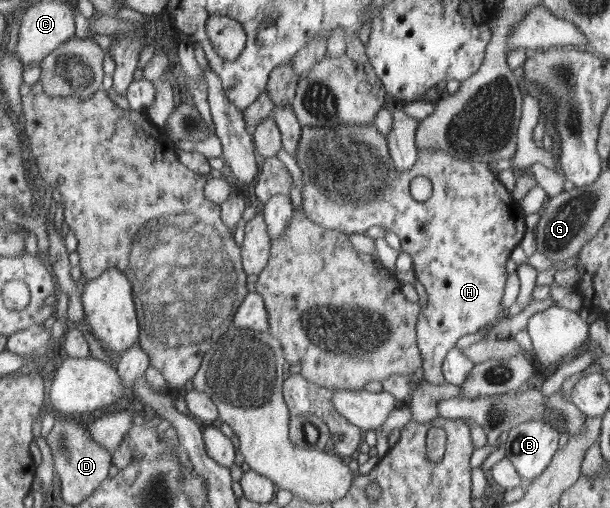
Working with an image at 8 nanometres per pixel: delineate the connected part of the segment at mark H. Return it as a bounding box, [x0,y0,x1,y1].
[294,122,526,384]

